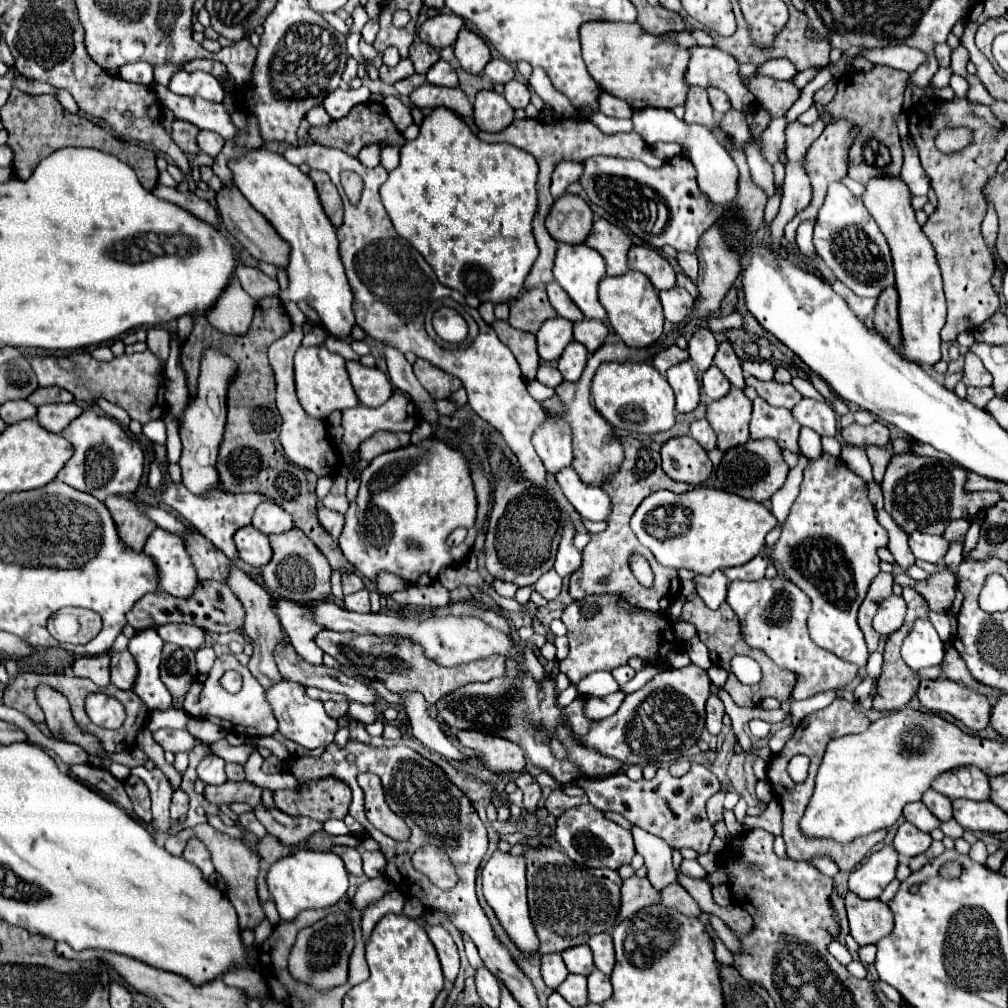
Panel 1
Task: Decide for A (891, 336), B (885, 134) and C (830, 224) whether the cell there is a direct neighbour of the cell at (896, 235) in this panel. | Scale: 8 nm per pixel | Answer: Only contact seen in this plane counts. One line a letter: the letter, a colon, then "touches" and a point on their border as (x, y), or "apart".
A: touches (897, 317)
B: touches (882, 177)
C: touches (884, 238)

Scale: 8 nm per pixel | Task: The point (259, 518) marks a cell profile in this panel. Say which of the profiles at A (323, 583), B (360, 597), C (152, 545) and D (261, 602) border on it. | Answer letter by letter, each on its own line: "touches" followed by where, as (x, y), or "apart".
A: touches (281, 532)
B: apart
C: apart
D: apart

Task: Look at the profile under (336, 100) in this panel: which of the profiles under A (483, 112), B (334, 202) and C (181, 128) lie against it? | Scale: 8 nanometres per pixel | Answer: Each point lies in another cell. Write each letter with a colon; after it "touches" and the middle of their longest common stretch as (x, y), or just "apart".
A: apart
B: apart
C: apart

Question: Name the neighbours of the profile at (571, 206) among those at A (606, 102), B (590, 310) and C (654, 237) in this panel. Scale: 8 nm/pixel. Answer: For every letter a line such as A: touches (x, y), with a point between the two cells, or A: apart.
A: apart
B: touches (571, 244)
C: touches (588, 201)

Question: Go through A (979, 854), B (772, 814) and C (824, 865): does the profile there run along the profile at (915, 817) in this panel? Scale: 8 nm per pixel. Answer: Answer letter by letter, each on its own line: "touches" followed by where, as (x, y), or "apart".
A: apart
B: apart
C: apart

